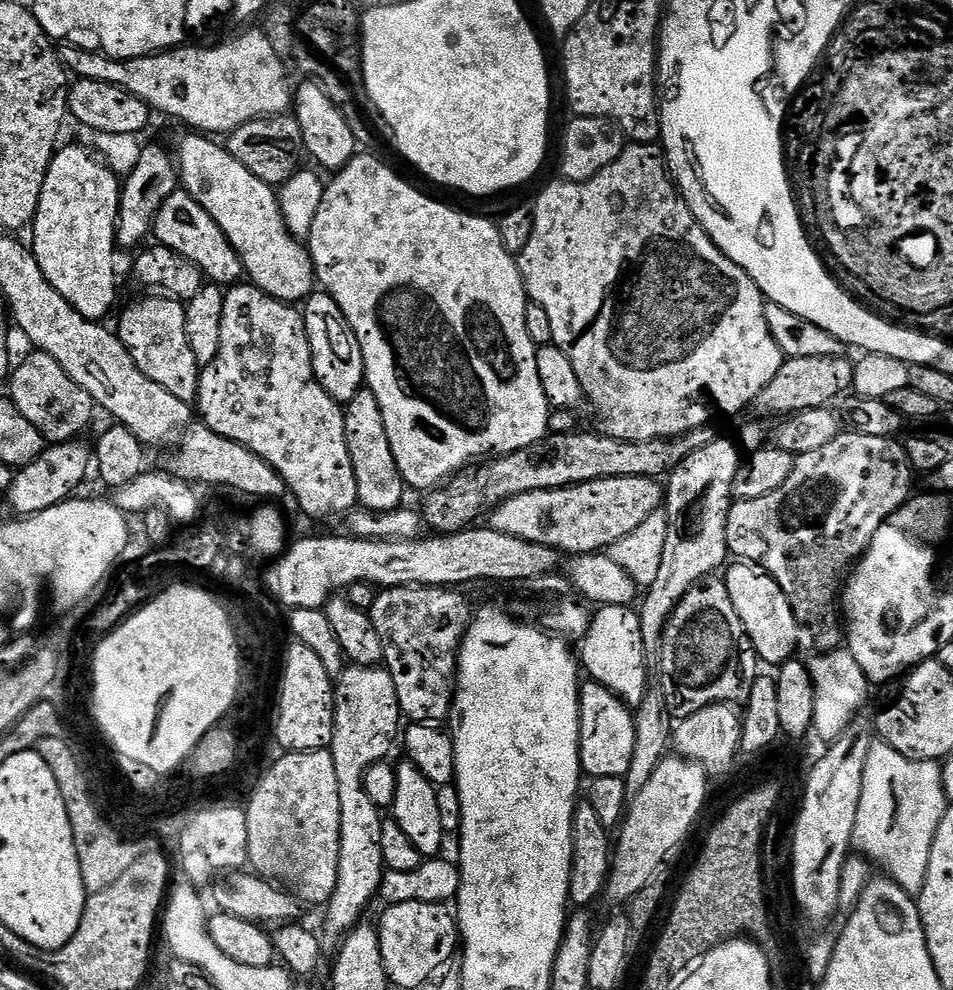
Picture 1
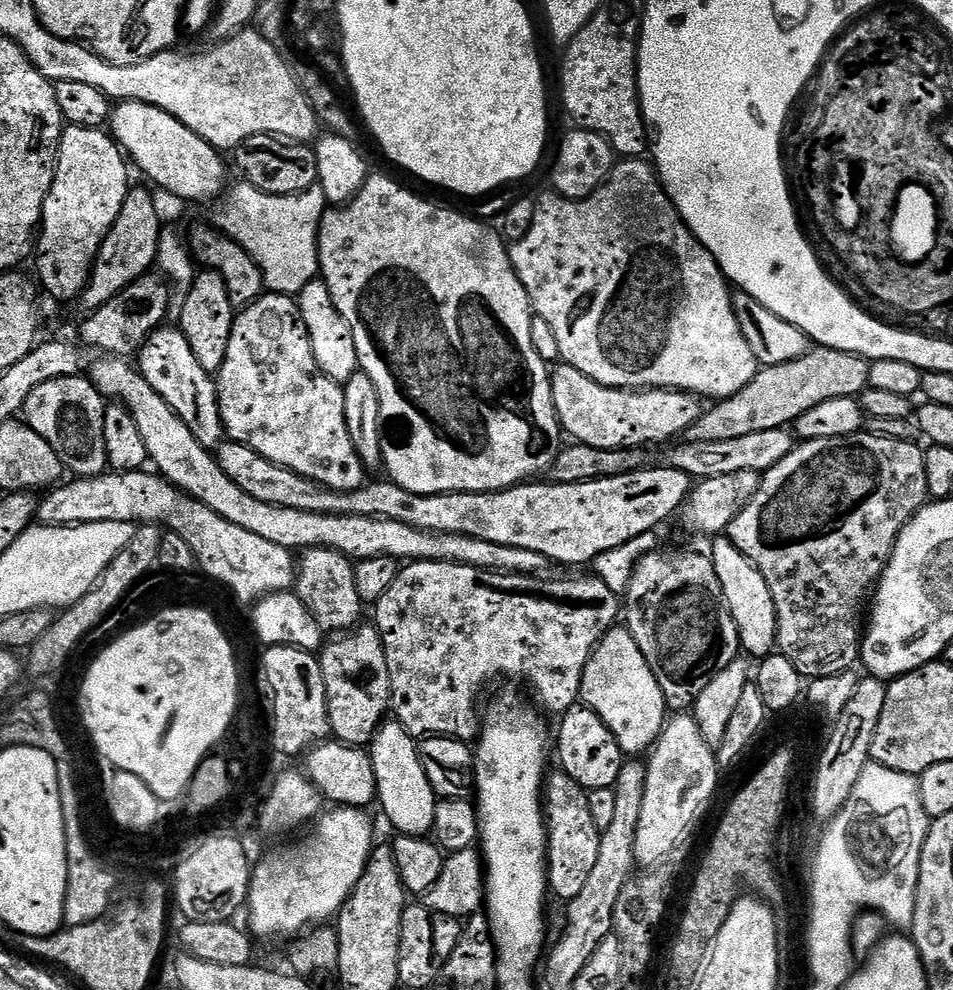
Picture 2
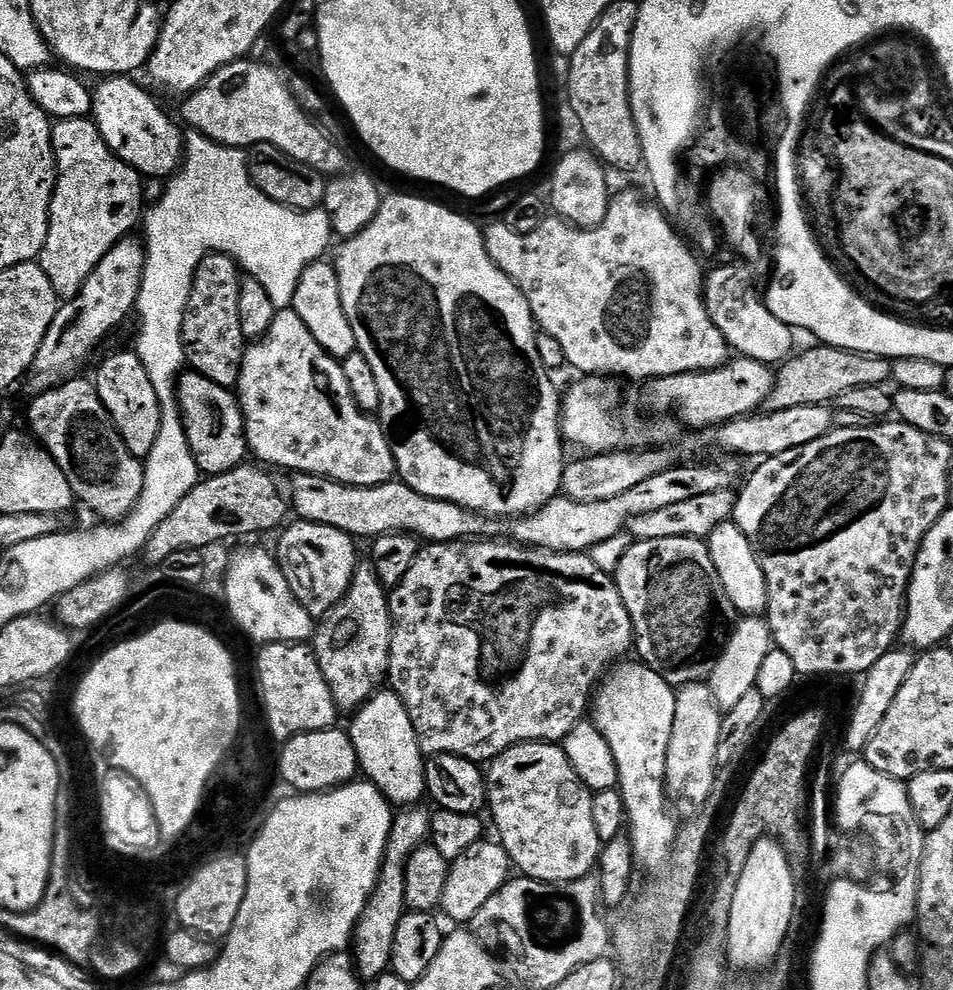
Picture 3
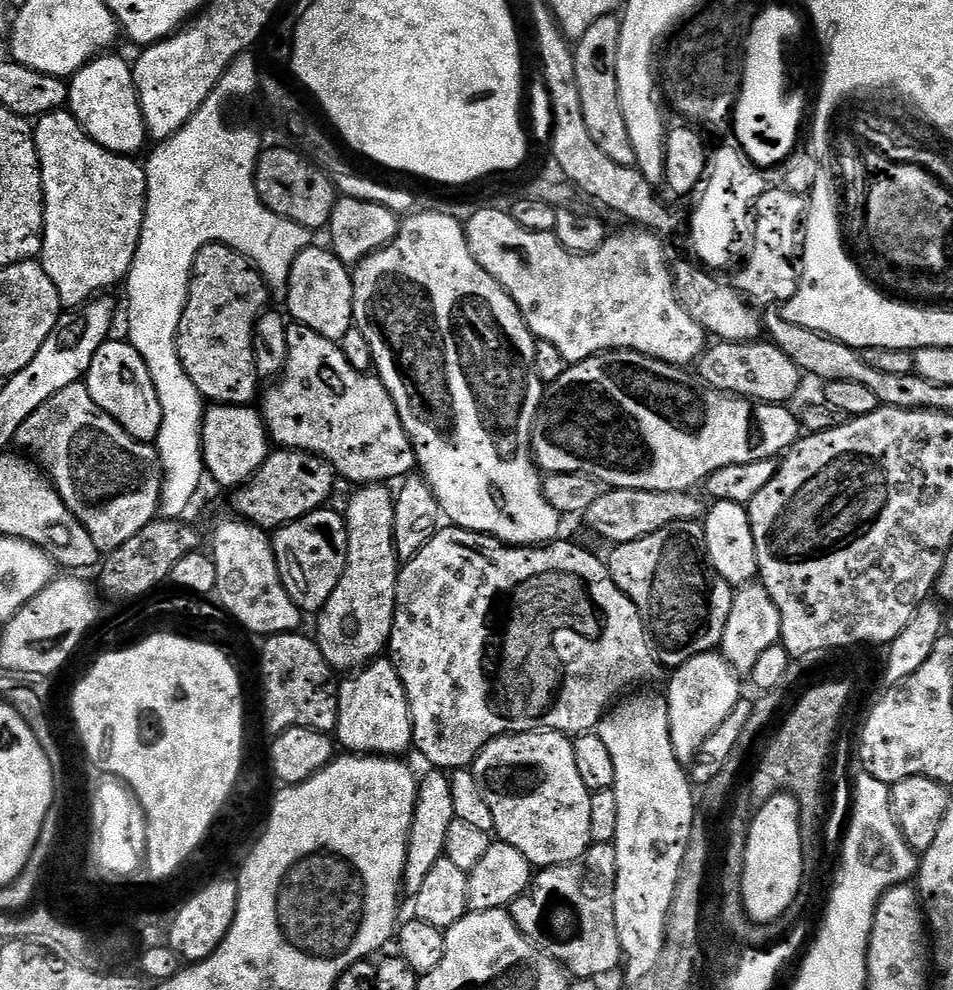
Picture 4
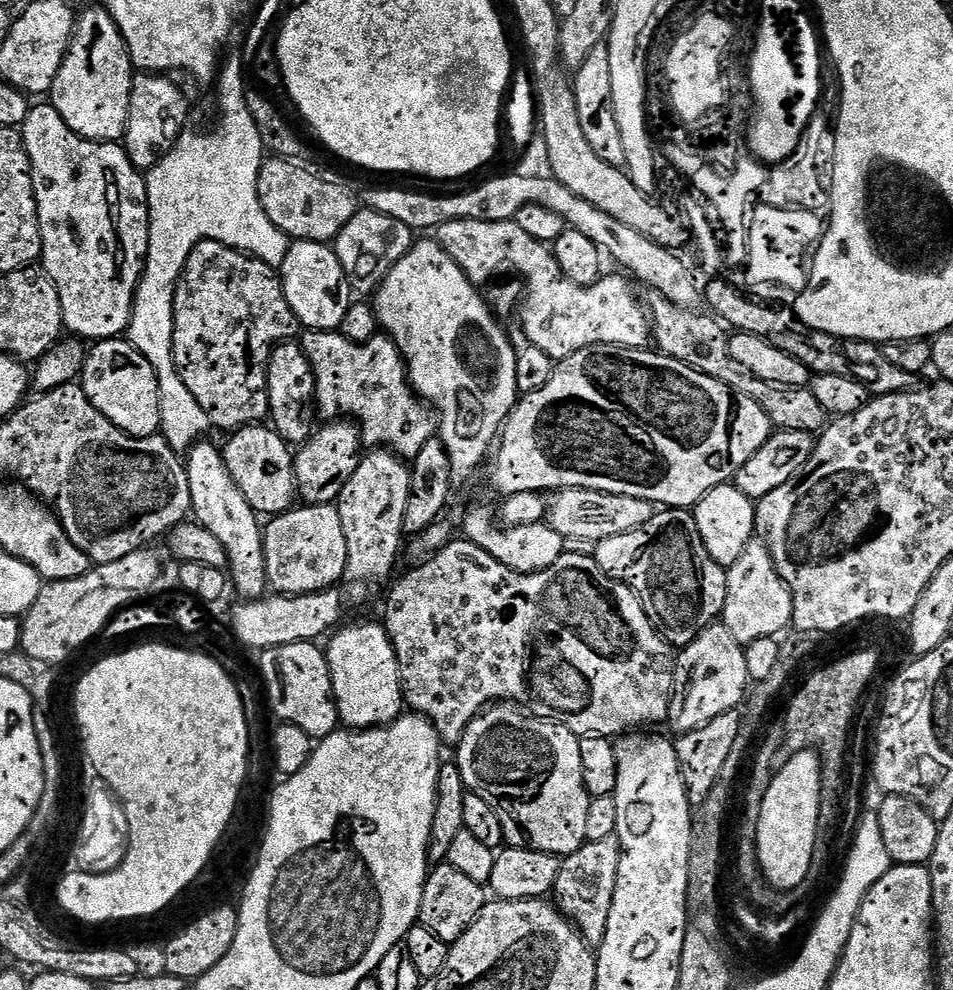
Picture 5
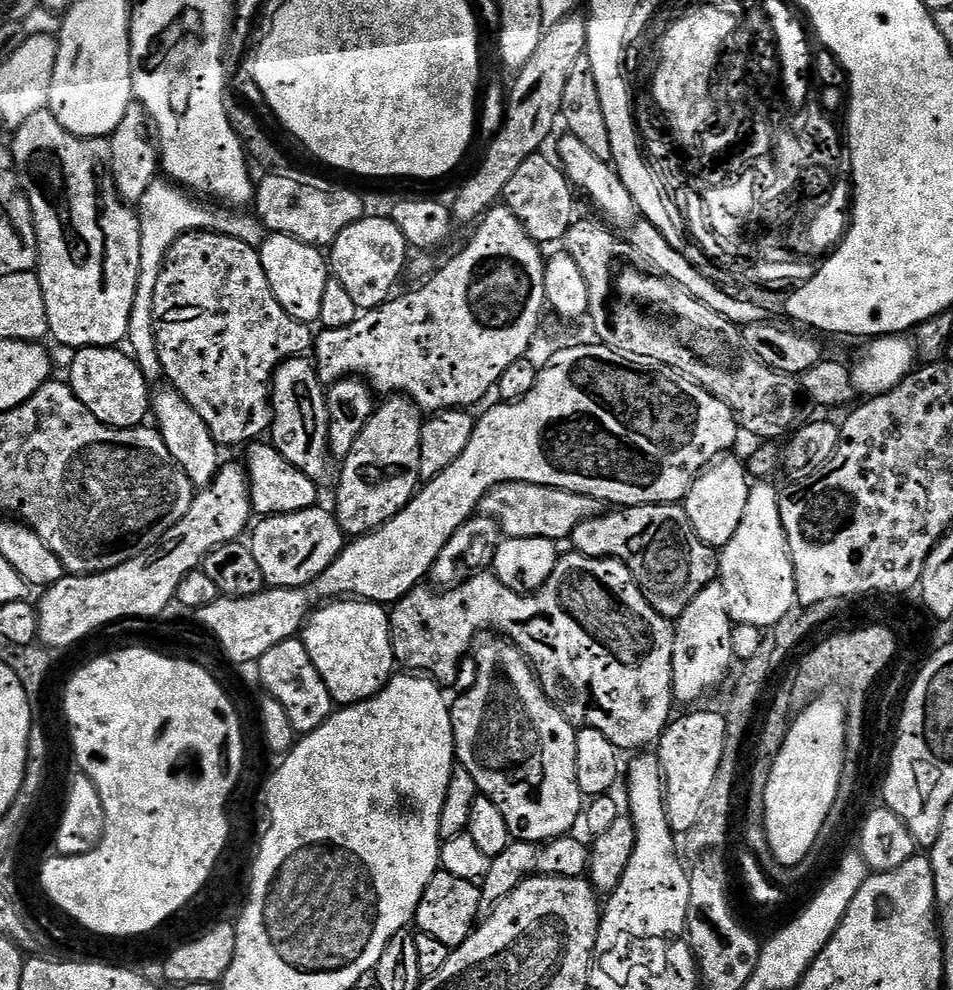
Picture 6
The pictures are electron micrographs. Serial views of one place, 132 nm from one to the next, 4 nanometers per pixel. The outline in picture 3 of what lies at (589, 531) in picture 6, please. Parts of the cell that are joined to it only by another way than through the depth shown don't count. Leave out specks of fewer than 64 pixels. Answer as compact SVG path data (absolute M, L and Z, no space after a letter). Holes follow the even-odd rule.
M693 536L637 540L622 555L614 579L618 594L632 619L635 655L640 655L637 657L667 684L683 686L707 681L738 620L736 607L730 598L726 598L722 578L718 578L718 570L714 570L707 543Z

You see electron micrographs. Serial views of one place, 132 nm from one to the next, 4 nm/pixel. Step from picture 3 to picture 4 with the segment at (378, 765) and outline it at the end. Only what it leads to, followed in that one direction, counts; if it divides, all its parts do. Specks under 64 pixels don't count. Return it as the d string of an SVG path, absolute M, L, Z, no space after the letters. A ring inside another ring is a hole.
M391 659L374 660L367 668L359 669L345 680L348 681L338 688L338 718L334 736L339 747L352 754L403 757L403 752L413 747L412 715L406 690Z

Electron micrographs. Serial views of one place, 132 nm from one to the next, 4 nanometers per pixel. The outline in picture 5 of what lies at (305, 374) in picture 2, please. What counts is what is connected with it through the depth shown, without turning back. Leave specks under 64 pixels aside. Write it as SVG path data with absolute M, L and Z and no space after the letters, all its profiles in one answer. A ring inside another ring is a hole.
M308 330L303 333L302 347L316 379L315 407L328 408L332 418L341 415L340 408L353 412L365 445L383 446L411 462L418 450L437 435L438 416L433 405L413 392L404 358L387 336L378 334L365 344L355 344L336 330Z

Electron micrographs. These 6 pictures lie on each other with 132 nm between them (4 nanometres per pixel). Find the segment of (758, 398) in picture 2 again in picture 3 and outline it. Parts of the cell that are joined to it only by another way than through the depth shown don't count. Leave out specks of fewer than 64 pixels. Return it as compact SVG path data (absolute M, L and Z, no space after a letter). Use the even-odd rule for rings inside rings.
M815 347L805 352L797 351L775 369L776 384L764 399L763 411L794 410L794 406L815 404L828 406L839 401L846 390L858 390L858 386L884 386L892 379L891 359L851 352L845 348Z

